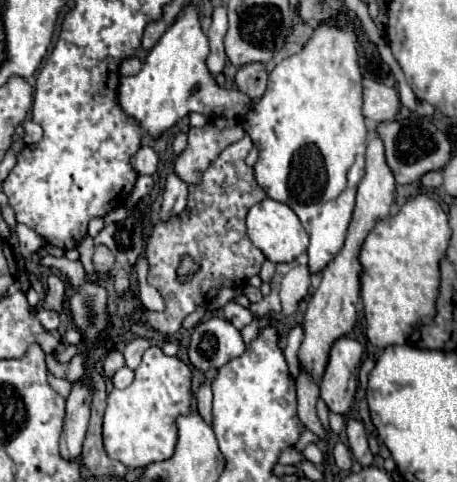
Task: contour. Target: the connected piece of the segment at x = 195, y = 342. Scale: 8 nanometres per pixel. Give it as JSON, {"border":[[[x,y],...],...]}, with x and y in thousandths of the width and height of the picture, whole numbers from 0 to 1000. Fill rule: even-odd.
{"border":[[[462,656],[427,676],[414,714],[414,747],[427,763],[475,768],[536,730],[527,689],[492,660]]]}

